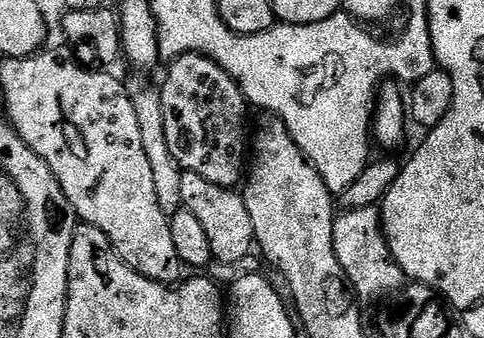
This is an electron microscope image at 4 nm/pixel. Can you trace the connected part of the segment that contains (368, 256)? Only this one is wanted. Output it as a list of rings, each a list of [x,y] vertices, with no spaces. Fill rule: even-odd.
[[[378,205],[342,211],[334,217],[332,246],[354,293],[362,300],[377,300],[406,285],[407,277],[395,262],[389,243],[382,230],[381,210]]]

